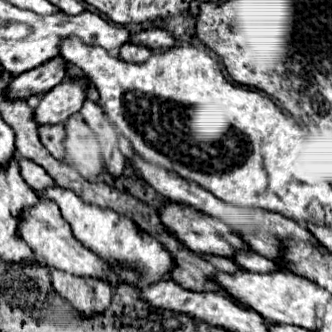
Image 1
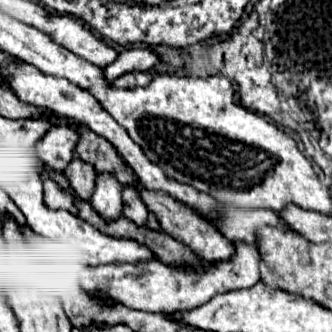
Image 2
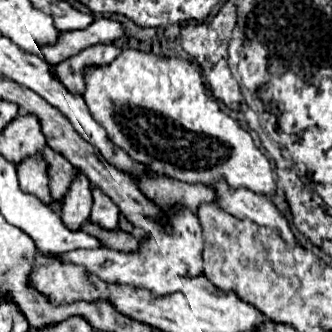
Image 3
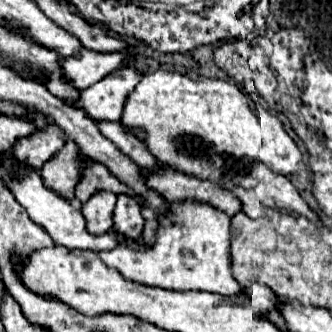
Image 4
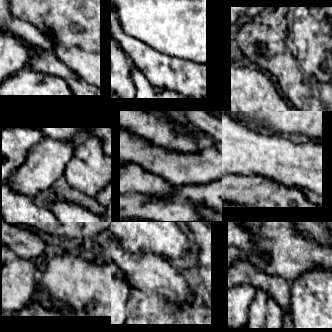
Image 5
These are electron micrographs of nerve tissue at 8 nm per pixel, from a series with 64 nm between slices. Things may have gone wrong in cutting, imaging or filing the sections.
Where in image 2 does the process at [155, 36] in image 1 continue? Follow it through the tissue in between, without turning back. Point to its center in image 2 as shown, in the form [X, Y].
[136, 60]

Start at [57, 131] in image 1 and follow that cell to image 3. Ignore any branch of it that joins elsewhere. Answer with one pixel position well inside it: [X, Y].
[62, 174]

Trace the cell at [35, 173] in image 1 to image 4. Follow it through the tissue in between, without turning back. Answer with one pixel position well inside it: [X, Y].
[61, 175]

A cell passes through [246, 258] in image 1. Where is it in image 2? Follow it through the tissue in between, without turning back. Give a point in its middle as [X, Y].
[153, 287]

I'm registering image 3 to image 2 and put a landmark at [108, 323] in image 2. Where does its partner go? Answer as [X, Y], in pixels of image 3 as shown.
[62, 307]

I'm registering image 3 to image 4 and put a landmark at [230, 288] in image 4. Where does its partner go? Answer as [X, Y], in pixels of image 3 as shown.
[194, 275]

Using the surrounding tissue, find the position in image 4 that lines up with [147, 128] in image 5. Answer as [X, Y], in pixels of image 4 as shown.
[19, 32]

